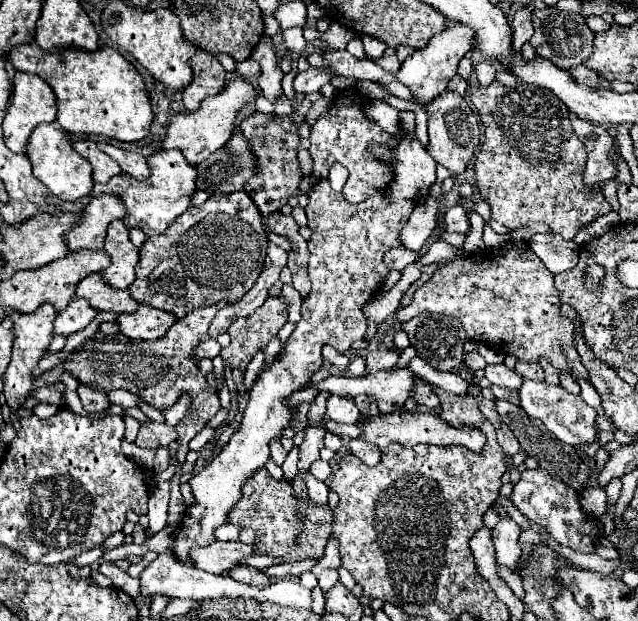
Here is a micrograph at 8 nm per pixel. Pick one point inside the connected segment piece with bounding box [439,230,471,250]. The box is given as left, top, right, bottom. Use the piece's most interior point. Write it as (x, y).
(455, 241)

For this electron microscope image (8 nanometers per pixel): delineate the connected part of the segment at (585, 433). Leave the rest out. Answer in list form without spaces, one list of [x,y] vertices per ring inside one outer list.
[[[525,380],[523,386],[517,390],[521,408],[531,416],[539,418],[549,432],[553,432],[561,442],[571,444],[571,446],[581,446],[581,444],[591,444],[595,442],[595,410],[585,404],[585,400],[579,394],[571,394],[561,386],[547,384],[547,382],[533,382]]]

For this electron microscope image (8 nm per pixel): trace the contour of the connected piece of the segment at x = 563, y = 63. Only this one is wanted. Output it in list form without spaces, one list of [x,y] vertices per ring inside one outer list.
[[[541,8],[541,10],[533,10],[531,16],[533,22],[533,36],[531,36],[531,46],[535,48],[535,54],[541,58],[547,58],[549,62],[553,62],[555,66],[563,68],[563,70],[571,70],[579,64],[583,64],[583,60],[587,60],[593,52],[593,32],[589,30],[585,18],[575,18],[575,14],[569,12],[559,12],[557,8]]]

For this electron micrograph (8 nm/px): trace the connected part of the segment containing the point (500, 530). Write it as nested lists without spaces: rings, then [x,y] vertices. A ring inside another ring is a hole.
[[[501,518],[491,530],[491,538],[497,550],[497,562],[511,570],[515,570],[515,562],[521,556],[521,548],[517,542],[519,532],[521,528],[511,518]]]

